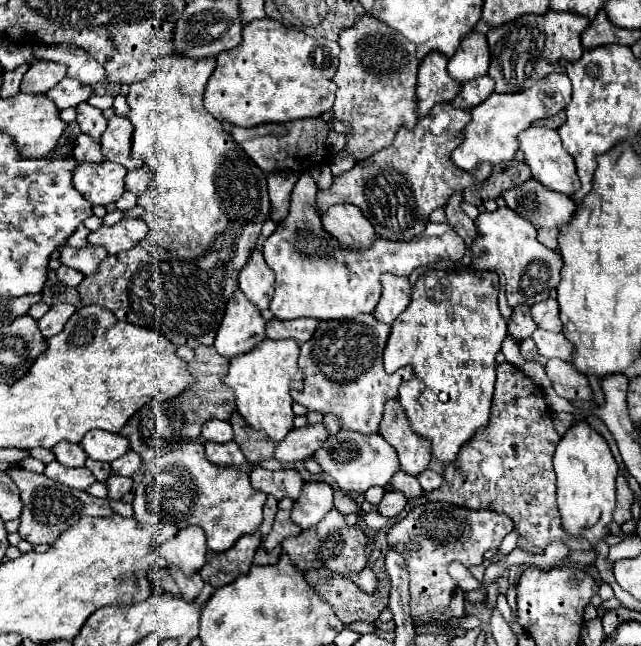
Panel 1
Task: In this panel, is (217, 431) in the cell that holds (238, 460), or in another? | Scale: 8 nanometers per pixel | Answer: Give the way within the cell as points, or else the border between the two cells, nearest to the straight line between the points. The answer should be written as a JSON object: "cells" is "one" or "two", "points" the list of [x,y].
{"cells":"two","points":[[205,443],[216,442],[217,444],[226,444],[233,441]]}

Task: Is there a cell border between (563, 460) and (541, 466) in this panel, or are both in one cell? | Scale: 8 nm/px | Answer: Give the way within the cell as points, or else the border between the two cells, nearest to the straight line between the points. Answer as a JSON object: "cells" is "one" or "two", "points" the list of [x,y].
{"cells":"two","points":[[562,437],[559,444],[557,444],[552,461],[556,474],[556,503],[560,512],[560,525],[562,525],[564,533],[568,537],[579,539]]}

